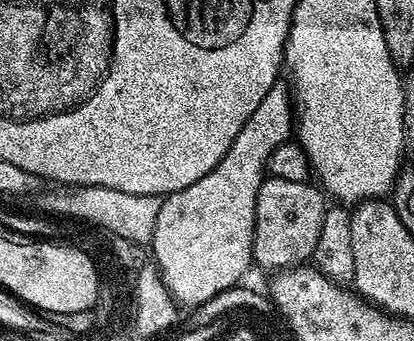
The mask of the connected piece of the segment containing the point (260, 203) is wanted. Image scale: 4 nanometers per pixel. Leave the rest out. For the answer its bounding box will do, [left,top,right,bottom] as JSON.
[252,178,326,273]

